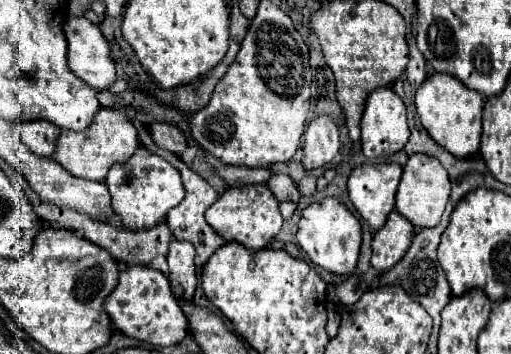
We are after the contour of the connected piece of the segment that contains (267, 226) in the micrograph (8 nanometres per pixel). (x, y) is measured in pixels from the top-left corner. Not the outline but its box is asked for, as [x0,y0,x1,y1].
[205,186,283,252]

